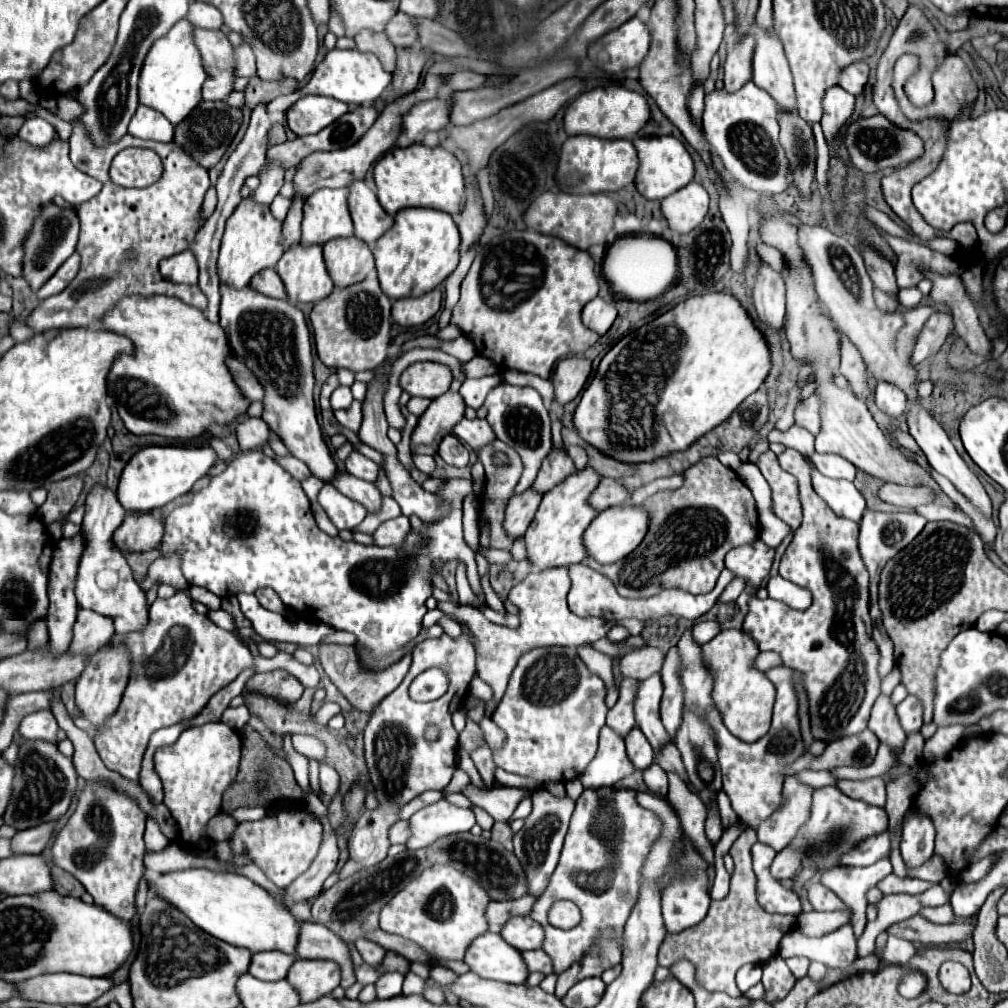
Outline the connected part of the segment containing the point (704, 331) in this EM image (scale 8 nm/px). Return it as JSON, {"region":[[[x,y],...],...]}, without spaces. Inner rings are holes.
{"region":[[[728,294],[692,296],[636,332],[626,334],[606,352],[576,406],[574,428],[584,442],[618,462],[654,462],[668,454],[688,450],[698,438],[728,420],[746,396],[758,390],[768,370],[770,356],[766,340],[752,326],[752,320],[736,298]]]}

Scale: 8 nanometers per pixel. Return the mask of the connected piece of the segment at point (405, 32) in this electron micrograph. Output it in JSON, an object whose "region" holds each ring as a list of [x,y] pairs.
{"region":[[[398,12],[386,26],[386,36],[396,48],[410,48],[416,46],[416,34],[414,34],[414,20],[402,12]]]}

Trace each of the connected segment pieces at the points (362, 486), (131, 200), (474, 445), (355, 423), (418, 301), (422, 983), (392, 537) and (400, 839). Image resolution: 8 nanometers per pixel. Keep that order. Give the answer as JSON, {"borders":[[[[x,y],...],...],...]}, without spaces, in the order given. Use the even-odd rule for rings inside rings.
{"borders":[[[[340,472],[336,478],[328,480],[338,492],[342,492],[344,496],[348,496],[350,500],[362,502],[366,506],[368,512],[374,512],[380,508],[380,498],[382,494],[378,492],[378,488],[370,482],[362,482],[354,476],[350,476],[348,472]]],[[[78,118],[72,120],[70,158],[78,166],[78,170],[96,180],[102,180],[104,188],[98,196],[78,206],[80,238],[76,252],[80,254],[80,270],[76,278],[60,294],[42,300],[26,318],[26,326],[30,326],[38,334],[60,328],[98,328],[100,316],[126,294],[168,294],[194,308],[204,310],[206,300],[202,298],[202,290],[198,286],[166,282],[158,272],[158,264],[160,260],[186,250],[190,234],[194,234],[194,230],[202,226],[204,220],[200,220],[198,214],[204,194],[210,188],[208,172],[202,170],[202,166],[194,166],[194,162],[190,162],[190,158],[186,158],[186,154],[182,154],[182,150],[178,150],[174,142],[162,144],[126,134],[116,142],[106,142],[100,146],[88,136]],[[130,146],[150,148],[162,158],[164,172],[160,180],[148,188],[120,188],[110,184],[108,168],[112,158],[120,150]]],[[[462,418],[454,428],[452,434],[458,436],[460,440],[468,442],[472,450],[478,450],[478,446],[484,446],[486,442],[494,440],[494,432],[490,430],[490,424],[486,420],[466,420]]],[[[354,400],[348,410],[336,410],[334,416],[336,416],[336,420],[338,420],[344,428],[356,432],[358,426],[362,424],[362,404]]],[[[434,288],[418,298],[400,298],[392,304],[392,318],[400,326],[418,326],[430,320],[442,306],[442,290]]],[[[408,972],[408,974],[406,974],[406,980],[404,980],[404,994],[406,994],[406,996],[408,996],[408,994],[418,994],[418,996],[422,996],[424,990],[426,990],[426,980],[420,978],[420,976],[416,976],[414,972]]],[[[398,516],[392,520],[386,520],[378,526],[378,530],[372,534],[376,546],[396,546],[406,536],[406,530],[410,530],[410,522],[406,516]]],[[[396,822],[390,826],[388,830],[388,838],[390,838],[390,844],[404,844],[406,838],[410,836],[410,830],[408,830],[408,822]]]]}

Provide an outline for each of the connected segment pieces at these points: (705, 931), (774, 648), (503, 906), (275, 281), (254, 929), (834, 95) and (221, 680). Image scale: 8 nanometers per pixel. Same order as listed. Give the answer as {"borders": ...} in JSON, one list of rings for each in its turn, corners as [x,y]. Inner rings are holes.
{"borders":[[[[746,828],[730,848],[730,856],[734,858],[734,874],[732,874],[732,880],[730,880],[728,896],[720,902],[712,900],[706,918],[698,926],[692,926],[690,930],[684,930],[682,934],[674,934],[674,938],[664,938],[664,942],[660,944],[660,950],[658,950],[658,964],[660,966],[670,968],[676,960],[688,958],[696,966],[696,980],[698,980],[700,986],[704,986],[706,990],[712,990],[712,992],[726,992],[730,996],[742,996],[742,992],[738,990],[736,980],[734,980],[740,966],[744,966],[744,964],[764,964],[770,958],[774,958],[778,954],[778,946],[780,946],[782,936],[788,930],[796,928],[796,924],[798,924],[798,916],[794,916],[794,914],[784,914],[784,916],[782,914],[770,914],[758,904],[756,878],[754,878],[752,858],[750,858],[750,846],[754,842],[756,842],[756,832],[752,828]]],[[[786,448],[778,462],[782,470],[794,474],[800,484],[800,502],[804,520],[794,530],[794,540],[784,552],[784,562],[780,564],[780,576],[808,588],[812,592],[812,606],[804,612],[790,610],[786,604],[774,602],[774,600],[760,600],[756,594],[748,600],[748,614],[744,618],[744,630],[746,634],[756,642],[760,652],[778,652],[782,658],[782,664],[802,674],[802,686],[808,694],[810,704],[810,726],[814,740],[822,742],[834,742],[836,738],[860,734],[868,726],[870,710],[880,694],[880,678],[878,678],[878,650],[874,650],[874,640],[870,638],[868,624],[868,574],[862,566],[860,554],[858,554],[858,524],[846,518],[838,518],[830,506],[814,492],[810,484],[810,466],[806,466],[806,460],[798,450]]],[[[528,896],[518,898],[518,900],[504,900],[504,902],[490,902],[486,908],[486,922],[490,932],[500,932],[504,922],[512,916],[526,916],[532,910],[532,904],[536,900]]],[[[262,270],[262,274],[256,274],[254,276],[254,282],[250,282],[250,286],[254,290],[258,290],[260,294],[264,296],[270,296],[270,298],[280,298],[284,300],[286,298],[286,290],[284,290],[284,284],[280,280],[280,276],[276,274],[276,270]]],[[[186,868],[176,872],[160,874],[154,880],[148,880],[148,890],[170,902],[176,910],[182,910],[200,930],[210,936],[224,940],[234,946],[244,946],[250,952],[280,950],[294,954],[298,940],[298,922],[280,900],[272,898],[262,886],[254,884],[246,876],[230,872],[212,872],[206,868]]],[[[832,86],[824,92],[822,98],[822,130],[826,140],[832,140],[836,136],[836,132],[840,130],[840,126],[852,116],[854,112],[854,96],[848,94],[846,90],[842,90],[840,86]]],[[[176,592],[168,600],[158,598],[150,606],[150,622],[140,632],[116,634],[112,644],[128,650],[132,668],[122,702],[114,718],[110,718],[110,730],[96,738],[94,744],[102,762],[130,780],[138,778],[144,750],[156,730],[196,716],[218,690],[246,668],[252,668],[256,674],[284,670],[306,688],[314,688],[320,680],[314,666],[302,666],[286,652],[278,652],[274,658],[252,654],[234,632],[222,630],[206,614],[198,614],[186,592]]]]}

